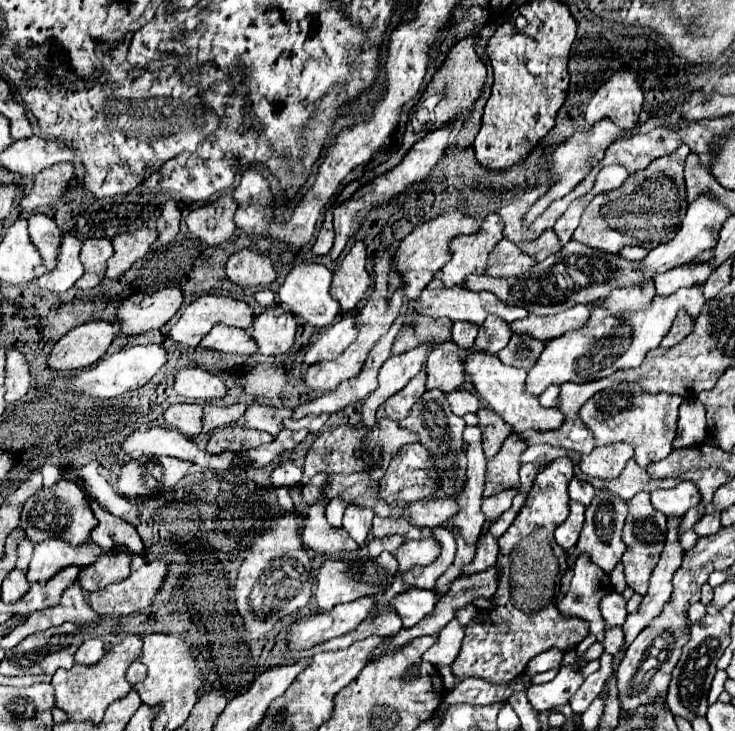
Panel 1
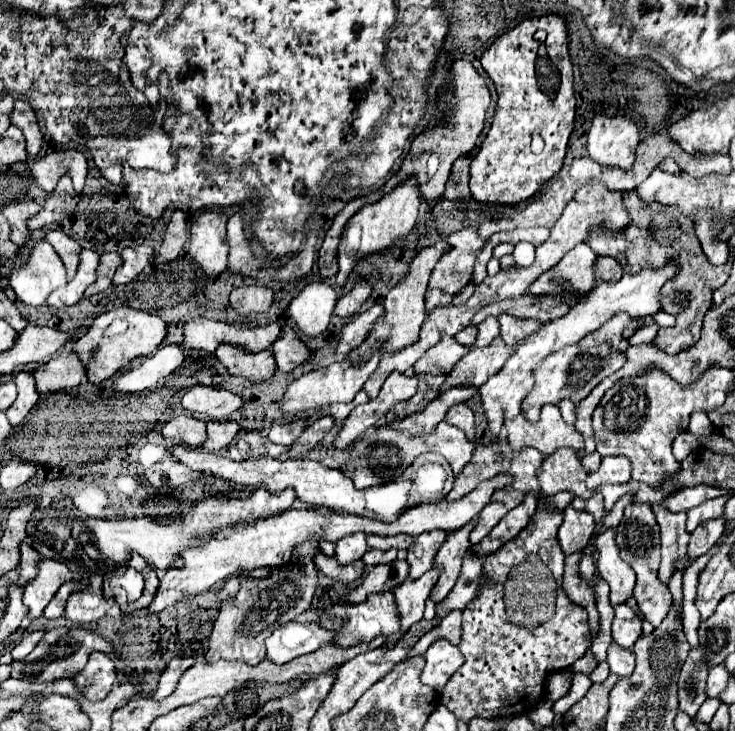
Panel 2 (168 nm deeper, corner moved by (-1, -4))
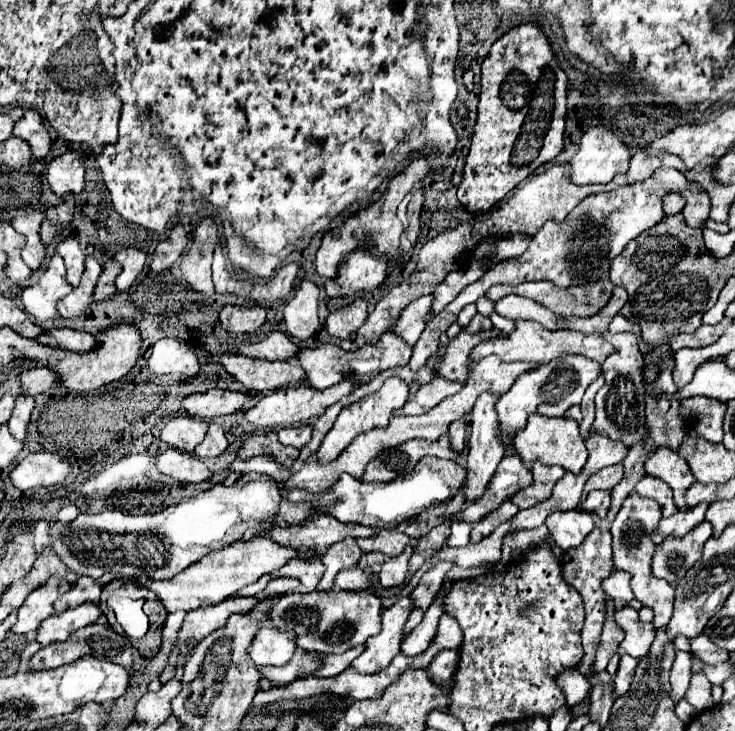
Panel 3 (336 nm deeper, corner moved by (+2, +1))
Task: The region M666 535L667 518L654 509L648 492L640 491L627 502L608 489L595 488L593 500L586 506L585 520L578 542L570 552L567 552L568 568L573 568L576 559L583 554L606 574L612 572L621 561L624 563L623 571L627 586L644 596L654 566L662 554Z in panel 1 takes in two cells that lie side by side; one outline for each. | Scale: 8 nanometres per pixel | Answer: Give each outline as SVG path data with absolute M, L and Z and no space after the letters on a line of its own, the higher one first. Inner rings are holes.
M595 488L593 500L590 505L586 506L585 520L578 542L570 552L567 552L568 568L573 568L576 559L585 554L589 557L589 561L594 562L599 569L602 569L602 572L606 574L612 572L626 551L626 545L621 538L626 516L627 501L625 499L621 499L618 494L608 491L608 489Z
M646 491L634 495L627 502L627 516L621 534L622 542L626 545L621 562L624 563L623 571L626 576L627 586L635 593L646 595L649 579L663 551L667 535L667 518L656 511L651 503L651 495Z

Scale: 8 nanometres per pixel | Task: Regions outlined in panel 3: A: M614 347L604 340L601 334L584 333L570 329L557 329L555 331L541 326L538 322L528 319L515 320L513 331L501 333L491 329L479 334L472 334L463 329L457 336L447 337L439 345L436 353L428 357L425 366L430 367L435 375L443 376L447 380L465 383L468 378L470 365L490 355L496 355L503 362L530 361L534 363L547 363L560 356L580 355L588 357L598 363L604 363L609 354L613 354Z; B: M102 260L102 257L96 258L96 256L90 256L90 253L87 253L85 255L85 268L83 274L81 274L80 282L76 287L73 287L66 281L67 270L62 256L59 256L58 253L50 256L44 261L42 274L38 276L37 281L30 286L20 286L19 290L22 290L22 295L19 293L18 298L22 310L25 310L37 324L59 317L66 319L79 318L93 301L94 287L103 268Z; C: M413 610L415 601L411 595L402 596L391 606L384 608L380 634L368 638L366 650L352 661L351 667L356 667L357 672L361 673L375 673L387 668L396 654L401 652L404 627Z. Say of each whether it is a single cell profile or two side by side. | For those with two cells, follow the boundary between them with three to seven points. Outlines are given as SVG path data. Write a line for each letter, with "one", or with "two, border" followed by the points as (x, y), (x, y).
A: two, border (500, 332), (481, 340), (470, 351), (468, 358), (471, 362)
B: two, border (73, 288), (55, 304), (59, 316)
C: one

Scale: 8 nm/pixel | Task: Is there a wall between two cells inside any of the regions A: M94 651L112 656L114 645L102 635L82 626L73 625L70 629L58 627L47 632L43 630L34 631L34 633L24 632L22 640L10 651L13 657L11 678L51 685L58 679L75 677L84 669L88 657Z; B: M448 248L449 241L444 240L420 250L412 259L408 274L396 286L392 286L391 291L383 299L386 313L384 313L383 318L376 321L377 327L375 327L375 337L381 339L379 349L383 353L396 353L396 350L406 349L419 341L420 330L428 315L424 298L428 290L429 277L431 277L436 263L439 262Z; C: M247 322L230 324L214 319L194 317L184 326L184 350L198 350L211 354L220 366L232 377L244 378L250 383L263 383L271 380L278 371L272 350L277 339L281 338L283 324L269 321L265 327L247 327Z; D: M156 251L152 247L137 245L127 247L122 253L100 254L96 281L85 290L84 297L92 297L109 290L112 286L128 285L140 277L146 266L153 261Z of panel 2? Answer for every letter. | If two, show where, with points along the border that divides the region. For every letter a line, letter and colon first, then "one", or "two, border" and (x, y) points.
A: two, border (44, 632), (40, 640), (22, 660), (13, 662)
B: one
C: two, border (271, 348), (259, 352), (245, 352), (239, 346), (225, 343), (221, 344), (213, 354)
D: two, border (120, 254), (121, 264), (112, 276), (112, 285)

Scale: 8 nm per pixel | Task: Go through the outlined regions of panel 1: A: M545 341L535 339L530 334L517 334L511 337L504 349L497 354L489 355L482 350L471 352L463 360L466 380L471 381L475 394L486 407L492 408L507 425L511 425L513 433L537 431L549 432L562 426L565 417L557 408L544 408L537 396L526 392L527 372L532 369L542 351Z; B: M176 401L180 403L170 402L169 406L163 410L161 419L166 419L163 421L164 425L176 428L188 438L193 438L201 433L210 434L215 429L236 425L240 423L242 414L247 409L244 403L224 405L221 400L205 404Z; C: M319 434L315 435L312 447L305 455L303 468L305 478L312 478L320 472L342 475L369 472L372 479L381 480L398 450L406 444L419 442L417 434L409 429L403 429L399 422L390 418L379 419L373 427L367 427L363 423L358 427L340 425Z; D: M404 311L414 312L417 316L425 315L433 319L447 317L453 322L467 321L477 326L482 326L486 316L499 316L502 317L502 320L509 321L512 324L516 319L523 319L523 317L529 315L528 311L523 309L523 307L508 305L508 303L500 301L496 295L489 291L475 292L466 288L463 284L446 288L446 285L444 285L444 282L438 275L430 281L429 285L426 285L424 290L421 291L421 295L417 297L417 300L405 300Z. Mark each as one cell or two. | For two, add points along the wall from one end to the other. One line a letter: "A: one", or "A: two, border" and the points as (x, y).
A: two, border (497, 354), (504, 363), (521, 367), (526, 372)
B: two, border (203, 404), (200, 417), (203, 432)
C: one
D: one

